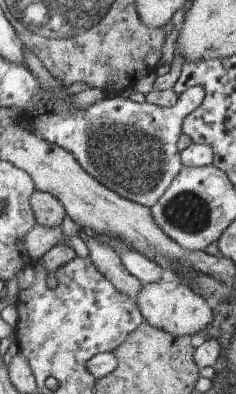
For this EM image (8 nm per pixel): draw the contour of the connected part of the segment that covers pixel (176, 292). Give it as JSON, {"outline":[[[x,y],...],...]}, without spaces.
{"outline":[[[167,276],[159,283],[144,286],[138,297],[138,305],[145,321],[175,337],[195,335],[207,329],[213,321],[213,303],[198,294],[187,283],[171,276]]]}

